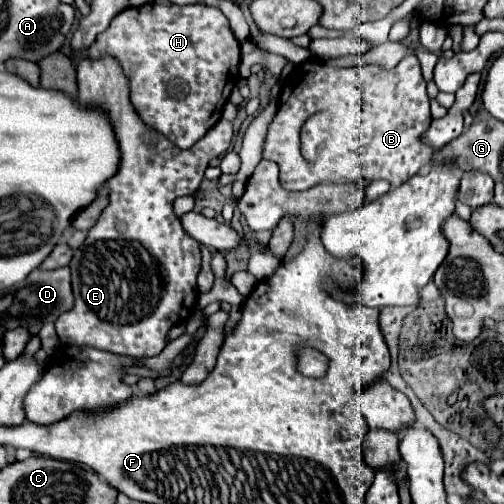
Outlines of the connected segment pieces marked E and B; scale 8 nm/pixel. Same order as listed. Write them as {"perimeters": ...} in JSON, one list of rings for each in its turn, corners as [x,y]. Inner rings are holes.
{"perimeters":[[[[84,59],[78,63],[76,73],[78,103],[88,109],[100,109],[108,117],[118,141],[120,165],[118,171],[104,183],[104,187],[110,189],[110,203],[100,213],[96,225],[88,231],[82,247],[74,251],[70,263],[74,307],[56,319],[56,333],[62,345],[88,345],[118,355],[152,357],[164,349],[168,329],[192,315],[198,297],[196,275],[202,261],[200,243],[184,233],[180,219],[172,211],[172,203],[176,197],[196,193],[210,159],[220,157],[230,149],[232,123],[224,119],[218,121],[216,127],[212,127],[194,147],[184,151],[136,115],[128,99],[128,79],[124,79],[124,73],[114,59]]],[[[406,55],[390,71],[378,65],[332,67],[318,57],[310,57],[282,81],[278,113],[266,135],[264,159],[278,163],[280,183],[290,191],[304,191],[318,183],[352,183],[360,179],[384,179],[396,189],[432,161],[434,151],[422,141],[422,133],[428,131],[430,123],[430,99],[416,55]],[[320,111],[334,113],[340,119],[340,141],[324,145],[318,159],[308,163],[300,151],[300,131]]]]}

